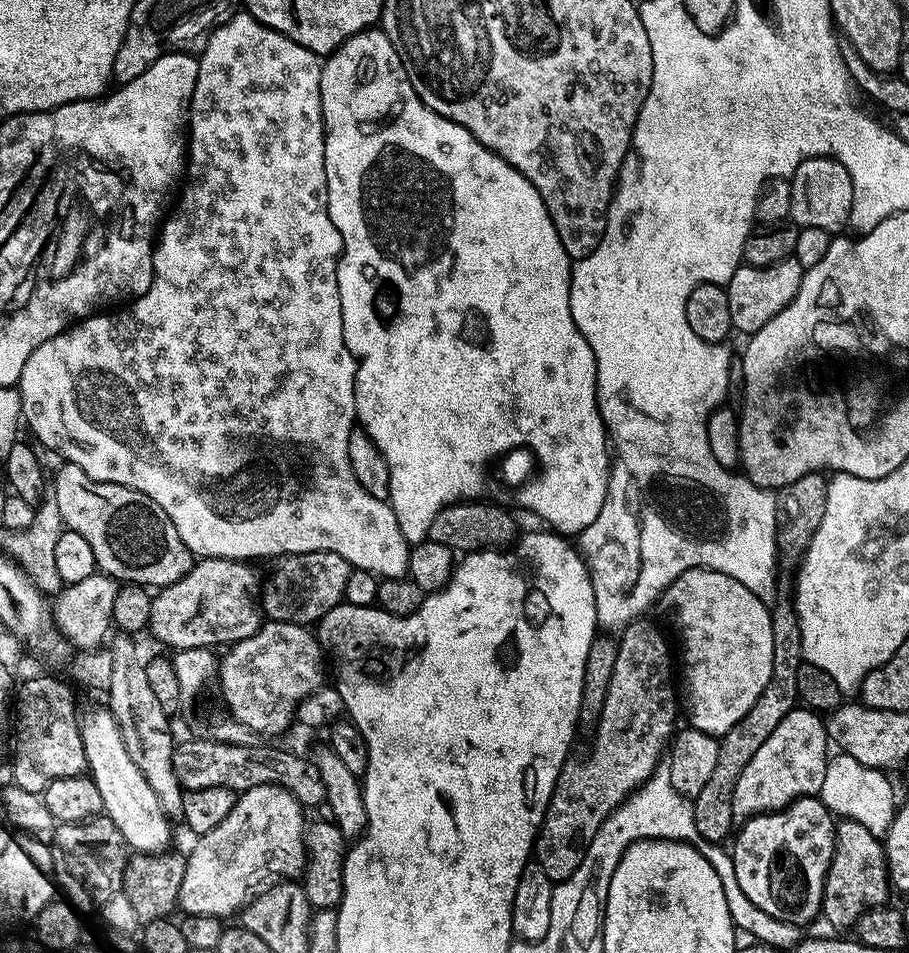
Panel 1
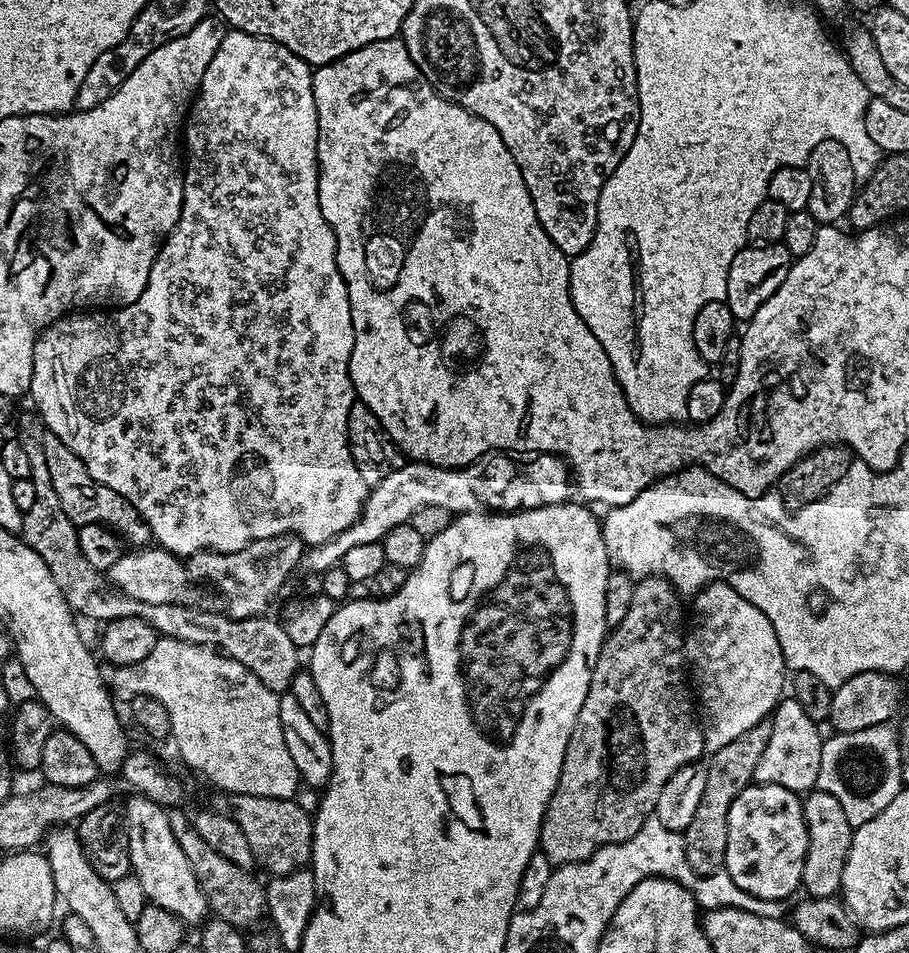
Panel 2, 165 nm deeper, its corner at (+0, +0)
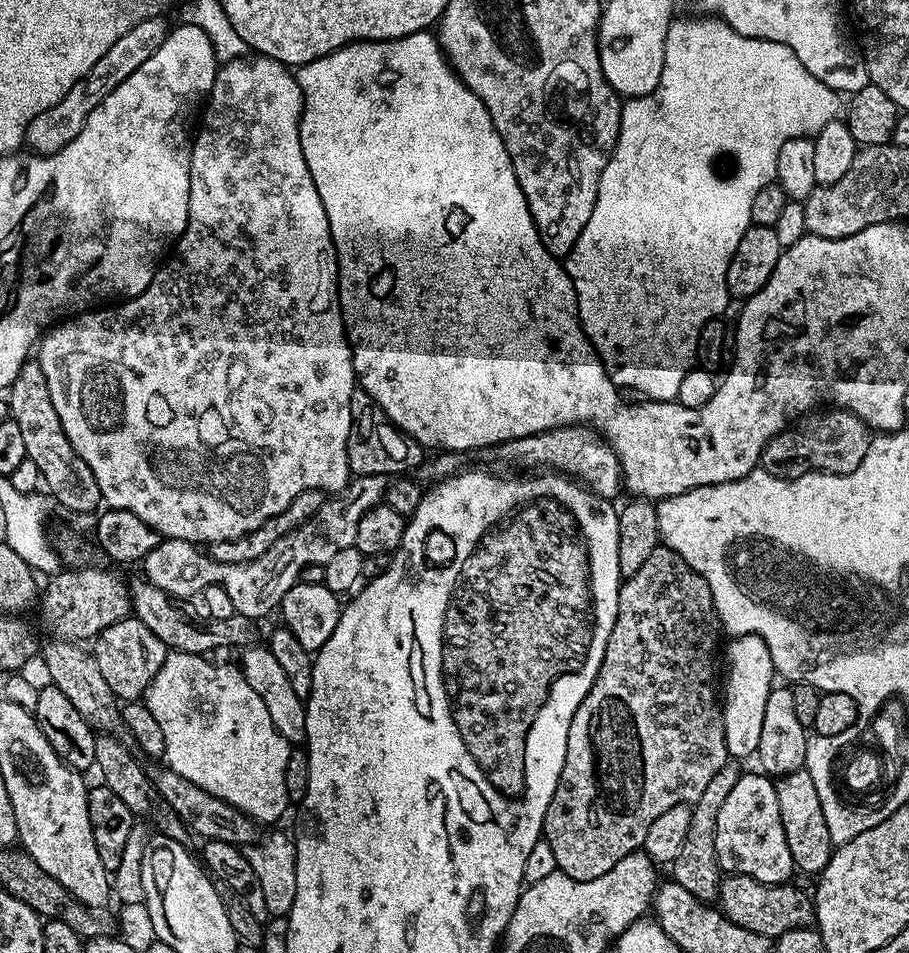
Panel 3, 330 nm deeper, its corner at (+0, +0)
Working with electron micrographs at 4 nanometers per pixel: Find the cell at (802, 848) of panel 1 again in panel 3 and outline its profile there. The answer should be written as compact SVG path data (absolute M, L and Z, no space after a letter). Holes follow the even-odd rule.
M745 771L734 782L734 790L730 790L718 813L718 830L714 834L716 857L725 873L749 876L767 884L783 884L793 879L794 865L790 846L786 846L786 830L782 830L778 794L767 775L756 772Z

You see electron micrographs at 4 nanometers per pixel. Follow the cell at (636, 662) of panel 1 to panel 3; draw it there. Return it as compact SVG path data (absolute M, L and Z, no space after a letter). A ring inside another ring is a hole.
M658 547L654 550L654 554L650 554L650 558L646 558L646 562L638 570L638 574L627 577L621 583L620 593L618 594L618 614L614 622L614 630L610 630L610 638L606 642L606 650L602 654L602 666L598 670L598 674L594 678L594 682L590 686L590 690L586 694L586 698L582 698L582 702L578 706L578 710L574 714L574 718L570 722L570 734L566 742L566 758L562 762L562 774L558 778L558 786L554 790L554 798L550 798L550 806L546 806L546 818L544 819L544 830L542 838L550 844L550 849L554 850L554 859L557 863L557 869L565 872L570 878L575 880L593 880L594 878L602 878L602 874L606 874L608 870L614 870L614 866L618 866L618 862L622 862L622 858L626 858L632 852L639 852L644 847L644 839L646 832L653 825L654 820L660 814L670 810L671 807L679 804L693 805L702 794L702 790L706 790L710 778L714 778L714 774L718 774L718 770L722 770L724 764L729 763L730 757L726 750L726 730L724 729L724 713L722 711L721 701L718 699L718 672L716 676L716 651L721 651L722 640L720 644L720 636L722 637L722 625L720 617L716 615L716 607L714 606L714 598L710 594L710 586L700 577L691 566L687 564L682 557L666 547Z

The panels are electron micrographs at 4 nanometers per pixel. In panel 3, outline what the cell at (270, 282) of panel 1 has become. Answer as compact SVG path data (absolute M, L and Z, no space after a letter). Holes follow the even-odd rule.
M259 54L253 55L251 58L253 60L241 58L221 63L216 73L214 86L208 94L206 107L203 109L202 119L198 124L198 131L192 141L188 225L174 245L176 257L172 261L169 259L157 271L155 278L150 282L150 286L142 294L117 303L115 306L104 306L99 310L89 310L73 315L63 322L57 323L38 344L38 362L42 366L42 374L46 374L46 386L50 386L50 402L54 402L54 410L58 410L58 418L62 422L62 430L66 430L66 438L70 438L70 446L74 446L74 450L80 455L82 462L86 462L86 466L90 466L90 470L94 474L94 482L98 482L98 490L103 503L109 509L121 508L134 513L138 518L142 518L142 522L146 522L146 526L150 526L160 533L161 537L169 540L185 540L197 546L207 546L214 542L238 538L250 530L258 530L258 526L262 526L262 522L282 514L282 510L286 510L286 506L290 506L290 502L294 502L294 498L298 494L302 494L306 490L318 490L325 494L335 494L341 492L348 485L350 479L348 470L348 435L352 425L352 394L357 391L358 381L356 371L352 365L352 345L348 342L348 333L344 326L344 314L340 310L336 247L330 234L330 222L326 222L326 210L322 206L322 198L318 198L314 178L310 178L310 170L306 166L306 158L302 154L300 115L304 113L304 96L300 92L300 83L290 71L289 65L279 64L276 60L271 60L269 56Z

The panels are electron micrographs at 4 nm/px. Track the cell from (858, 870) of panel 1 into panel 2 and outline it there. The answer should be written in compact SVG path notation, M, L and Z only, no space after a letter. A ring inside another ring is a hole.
M813 790L803 797L804 817L808 827L808 849L806 862L802 866L800 879L803 891L812 898L836 896L840 892L842 870L846 866L846 858L850 854L854 825L846 810L842 810L842 802L834 798L834 794Z

